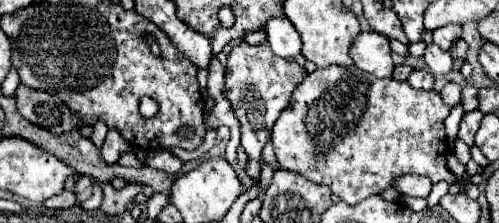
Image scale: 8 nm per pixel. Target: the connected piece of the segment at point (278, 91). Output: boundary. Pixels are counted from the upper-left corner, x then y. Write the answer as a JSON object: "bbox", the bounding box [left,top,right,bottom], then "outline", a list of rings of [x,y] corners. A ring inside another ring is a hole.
{"bbox":[223,42,307,180],"outline":[[[241,42],[235,46],[227,60],[223,96],[231,102],[237,120],[241,122],[241,146],[247,152],[245,174],[251,180],[259,180],[261,172],[261,152],[263,146],[271,140],[271,130],[281,110],[287,108],[293,90],[303,82],[307,72],[295,60],[283,60],[267,44],[251,46]]]}

